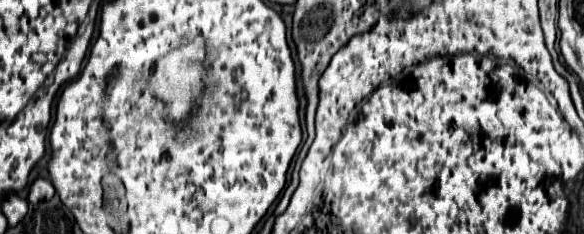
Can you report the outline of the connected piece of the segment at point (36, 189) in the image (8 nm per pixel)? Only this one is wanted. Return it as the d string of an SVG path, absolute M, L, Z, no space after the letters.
M35 179L35 183L29 189L29 203L39 203L39 201L49 201L55 195L55 187L47 179Z

